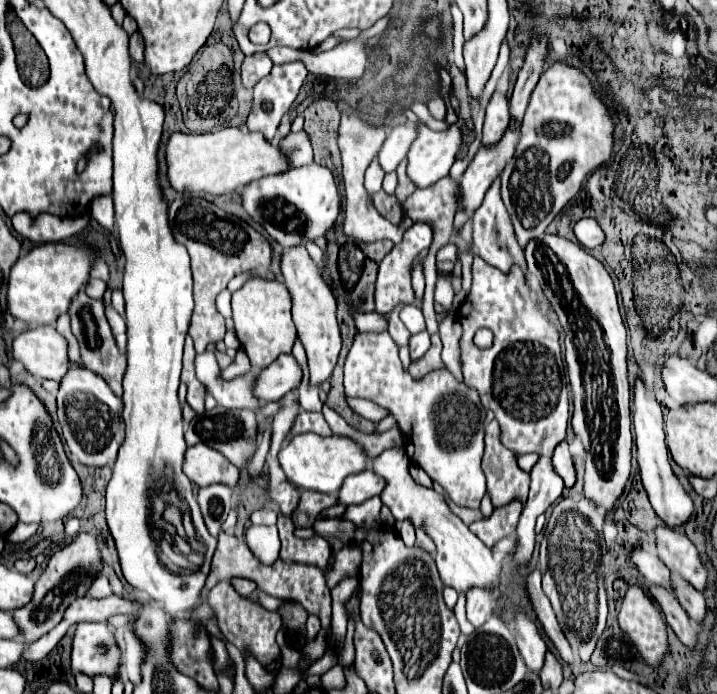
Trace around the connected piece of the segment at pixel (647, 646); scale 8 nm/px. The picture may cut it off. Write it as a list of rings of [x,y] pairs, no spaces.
[[[631,584],[627,588],[627,594],[623,598],[621,610],[619,610],[619,628],[621,632],[627,636],[627,640],[631,642],[631,646],[635,646],[635,650],[639,652],[641,660],[651,666],[651,668],[659,668],[669,652],[669,638],[667,638],[667,624],[663,618],[661,608],[657,606],[657,602],[653,600],[653,596],[639,584]]]

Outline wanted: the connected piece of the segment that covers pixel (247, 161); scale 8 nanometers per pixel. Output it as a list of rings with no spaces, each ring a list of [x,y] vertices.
[[[223,128],[211,134],[171,134],[167,142],[167,176],[177,192],[239,192],[253,180],[291,170],[289,156],[259,132]]]

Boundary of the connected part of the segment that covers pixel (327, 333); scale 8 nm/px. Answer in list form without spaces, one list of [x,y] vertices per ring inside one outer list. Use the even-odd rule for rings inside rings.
[[[305,246],[285,250],[285,254],[281,258],[281,272],[285,278],[285,286],[289,288],[291,300],[293,300],[293,322],[295,322],[299,338],[307,350],[309,372],[311,372],[309,384],[319,386],[325,380],[329,380],[329,376],[337,364],[339,352],[341,352],[341,332],[339,332],[339,324],[335,320],[337,304],[335,304],[331,290],[319,278],[315,262],[309,258]]]

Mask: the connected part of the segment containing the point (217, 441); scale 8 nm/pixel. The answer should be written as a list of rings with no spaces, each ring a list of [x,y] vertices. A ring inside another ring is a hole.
[[[215,406],[213,410],[197,416],[185,432],[187,446],[195,446],[199,442],[207,444],[209,448],[219,450],[229,462],[233,462],[237,468],[245,468],[251,458],[257,452],[257,420],[255,412],[251,410],[229,410],[223,406]]]

